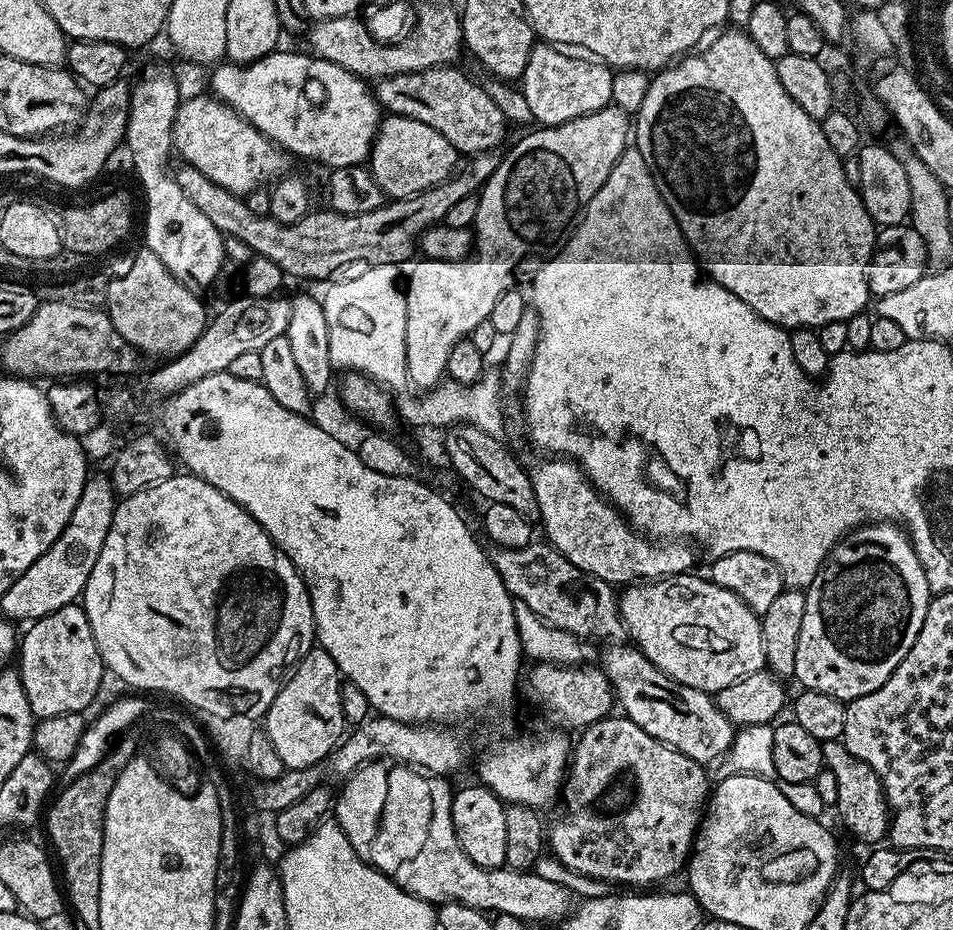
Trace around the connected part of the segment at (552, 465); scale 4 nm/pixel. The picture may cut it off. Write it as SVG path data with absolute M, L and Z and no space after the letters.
M544 458L544 461L537 466L536 469L531 469L530 472L532 478L532 485L534 486L534 498L538 502L538 520L544 523L544 532L546 535L547 543L551 544L553 548L556 548L566 559L570 562L574 562L574 566L578 566L578 570L582 570L586 574L590 574L594 578L602 578L608 584L613 586L627 586L629 584L634 584L637 582L651 582L653 580L659 580L662 576L679 576L681 574L687 573L688 568L692 564L692 552L693 549L689 547L687 543L684 542L653 542L649 537L639 533L623 516L620 515L620 511L616 509L616 505L609 502L605 497L601 496L599 492L593 488L588 477L585 476L580 465L573 462L568 458Z

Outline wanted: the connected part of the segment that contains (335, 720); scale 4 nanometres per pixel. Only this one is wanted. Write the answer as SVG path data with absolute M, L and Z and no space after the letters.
M319 646L305 652L281 683L274 702L262 717L262 730L270 742L274 742L274 750L278 750L285 769L308 768L327 761L332 749L341 743L346 732L340 701L341 683L340 668L328 651Z

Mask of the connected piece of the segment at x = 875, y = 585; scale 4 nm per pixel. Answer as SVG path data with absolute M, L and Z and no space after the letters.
M873 522L841 536L804 592L802 630L798 634L794 673L795 679L800 679L799 687L809 692L830 694L845 702L878 690L878 686L894 674L898 662L910 654L910 646L914 646L914 638L918 638L918 630L922 630L922 622L926 622L929 599L926 570L922 570L922 562L901 525Z

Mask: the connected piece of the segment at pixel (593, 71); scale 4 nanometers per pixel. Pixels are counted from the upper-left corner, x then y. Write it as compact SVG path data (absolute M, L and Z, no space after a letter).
M547 42L533 43L530 50L530 58L526 62L526 70L520 75L518 87L524 91L524 104L528 112L540 126L555 126L565 124L574 118L582 118L586 114L594 114L598 110L609 107L612 104L612 74L613 69L609 65L595 59L579 60L576 56L567 56L567 51L553 46Z

